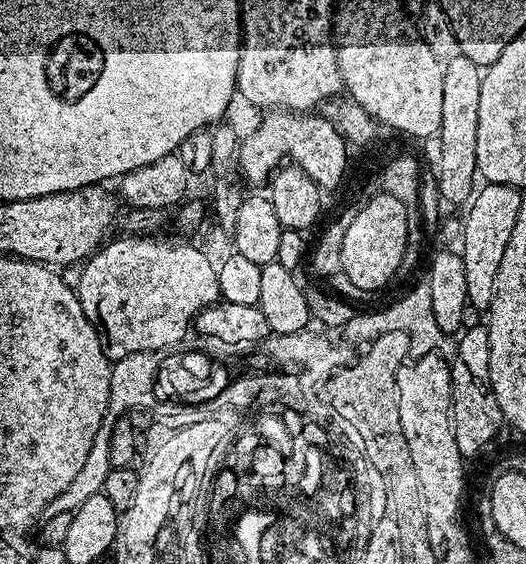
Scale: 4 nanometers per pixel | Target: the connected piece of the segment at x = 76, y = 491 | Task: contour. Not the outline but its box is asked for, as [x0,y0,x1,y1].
[56,350,169,513]

